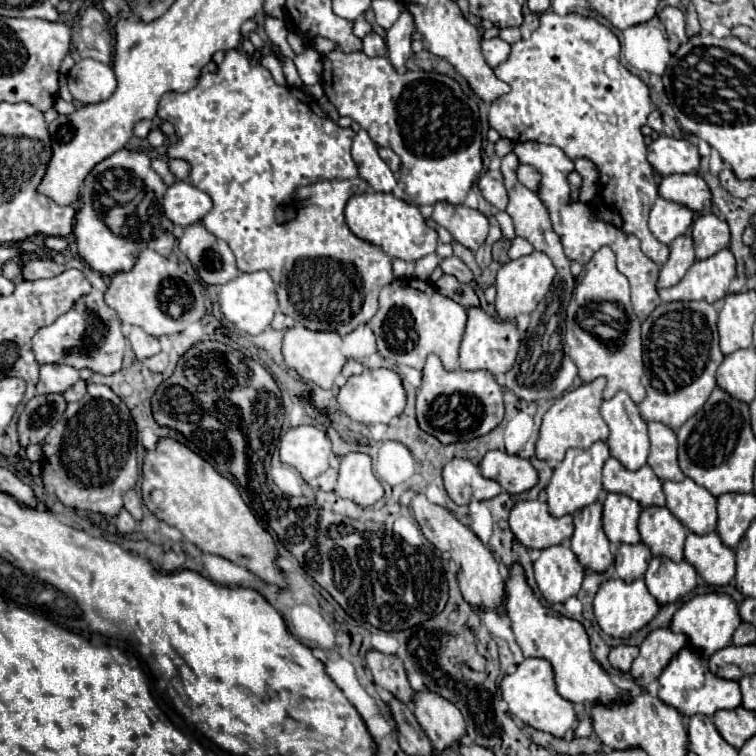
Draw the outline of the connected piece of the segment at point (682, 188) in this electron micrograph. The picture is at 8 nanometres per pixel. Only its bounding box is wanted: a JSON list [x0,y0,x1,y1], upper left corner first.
[660,174,710,212]

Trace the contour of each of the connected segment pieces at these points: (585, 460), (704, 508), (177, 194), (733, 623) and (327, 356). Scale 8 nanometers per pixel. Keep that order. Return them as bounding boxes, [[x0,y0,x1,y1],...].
[[546,442,610,518],[664,480,716,534],[164,182,212,226],[670,594,740,660],[282,326,346,390]]

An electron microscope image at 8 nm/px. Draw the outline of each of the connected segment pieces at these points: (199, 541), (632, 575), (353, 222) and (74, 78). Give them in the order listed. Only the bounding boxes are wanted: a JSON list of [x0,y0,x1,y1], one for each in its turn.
[[142,438,286,588],[616,542,652,582],[344,192,438,262],[68,60,116,104]]

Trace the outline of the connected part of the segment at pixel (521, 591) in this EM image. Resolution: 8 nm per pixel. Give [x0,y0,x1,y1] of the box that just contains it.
[504,564,628,706]

